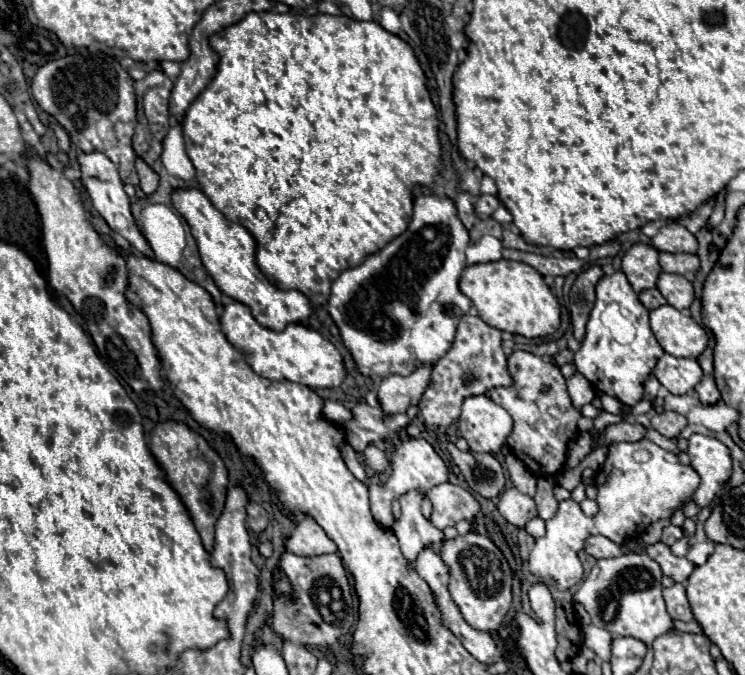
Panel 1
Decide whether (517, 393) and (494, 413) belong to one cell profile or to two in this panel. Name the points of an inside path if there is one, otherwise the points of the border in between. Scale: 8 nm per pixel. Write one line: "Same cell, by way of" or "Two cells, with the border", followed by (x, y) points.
Two cells, with the border (487, 394), (512, 417), (513, 428), (506, 440), (507, 445)

